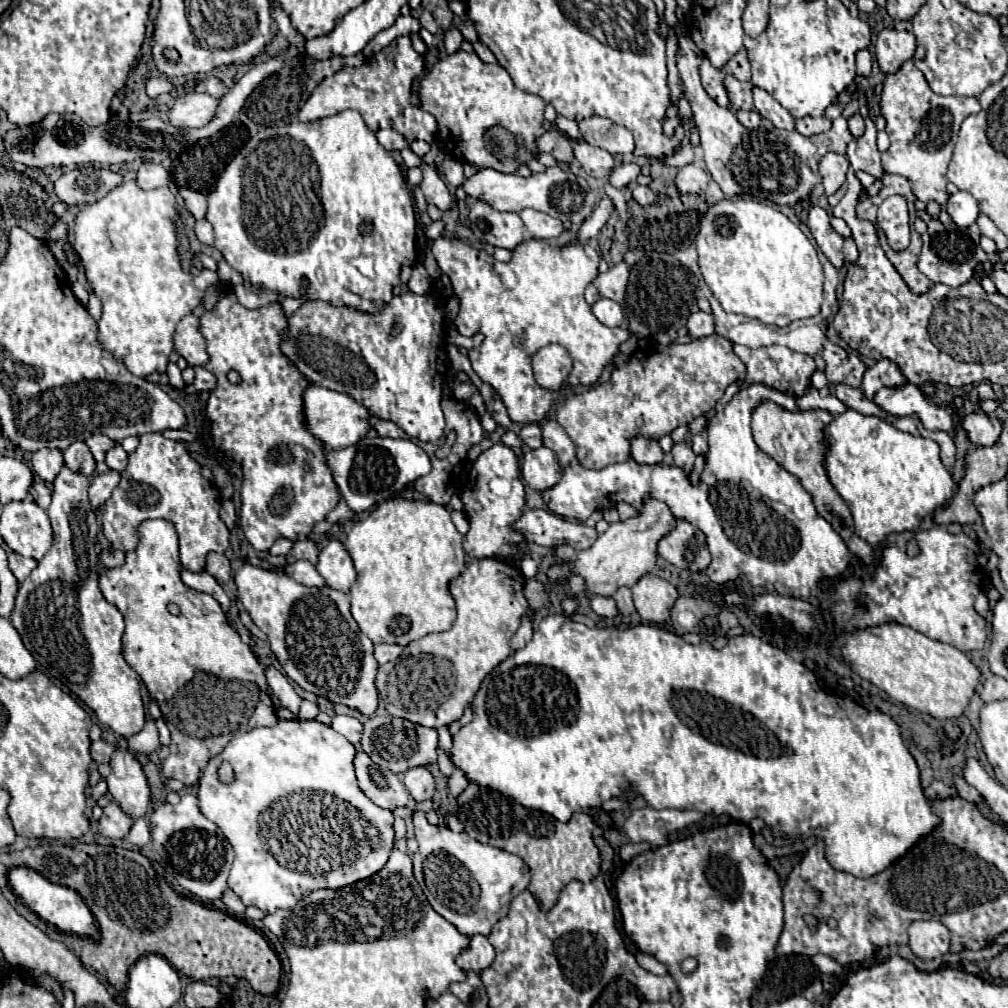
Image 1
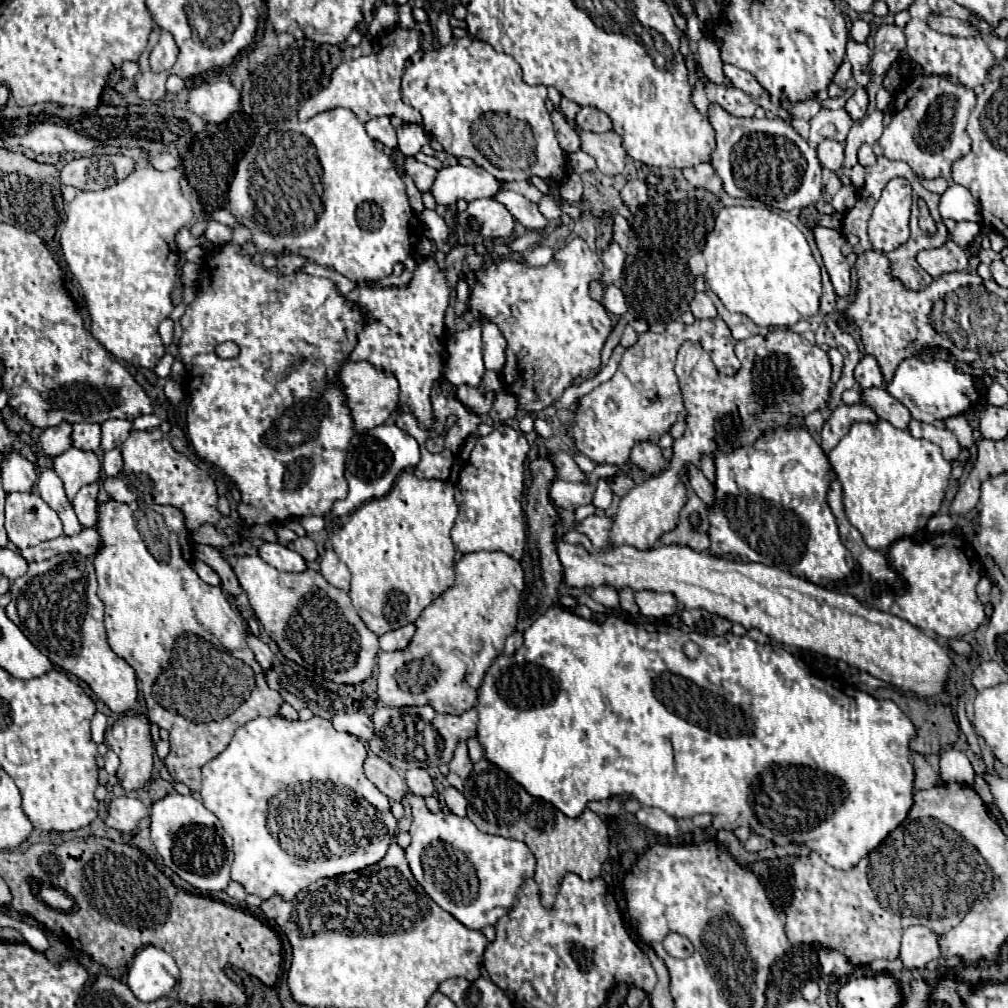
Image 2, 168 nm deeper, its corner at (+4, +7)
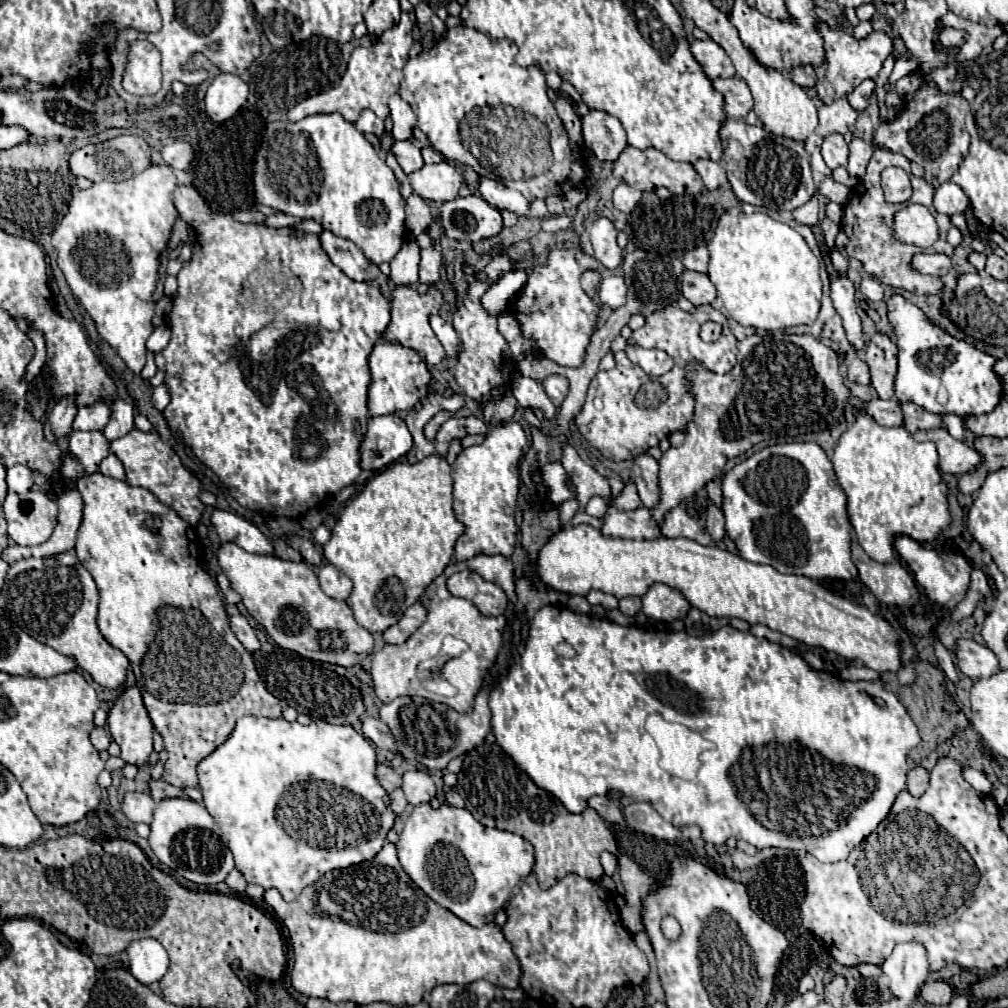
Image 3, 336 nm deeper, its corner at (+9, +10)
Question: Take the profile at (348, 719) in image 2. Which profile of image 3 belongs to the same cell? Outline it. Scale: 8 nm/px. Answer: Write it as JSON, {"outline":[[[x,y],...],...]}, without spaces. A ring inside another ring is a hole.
{"outline":[[[362,718],[362,734],[372,740],[378,748],[382,750],[390,750],[390,752],[396,752],[396,746],[394,746],[394,736],[390,734],[390,728],[378,720],[378,718]]]}

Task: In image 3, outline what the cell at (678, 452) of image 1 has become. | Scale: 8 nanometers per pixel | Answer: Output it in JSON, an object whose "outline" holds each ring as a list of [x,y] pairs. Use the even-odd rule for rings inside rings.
{"outline":[[[708,500],[708,520],[706,520],[706,530],[712,536],[714,542],[722,542],[726,538],[726,530],[724,530],[724,514],[720,508],[716,508],[710,500]]]}

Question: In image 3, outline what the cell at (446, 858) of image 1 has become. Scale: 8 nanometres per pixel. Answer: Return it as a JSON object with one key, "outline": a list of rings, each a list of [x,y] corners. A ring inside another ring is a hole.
{"outline":[[[430,804],[416,806],[404,824],[404,830],[396,842],[396,850],[404,872],[414,880],[416,886],[420,886],[434,902],[476,928],[484,926],[488,916],[506,906],[514,886],[518,886],[534,866],[534,848],[528,840],[514,832],[486,828],[466,808],[456,808],[450,804],[442,804],[440,808],[432,808]]]}

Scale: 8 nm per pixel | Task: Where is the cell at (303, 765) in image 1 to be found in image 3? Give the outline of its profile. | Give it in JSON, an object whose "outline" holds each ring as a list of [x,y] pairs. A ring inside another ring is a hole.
{"outline":[[[244,716],[236,722],[234,732],[230,738],[218,746],[208,758],[204,758],[198,764],[198,780],[200,780],[200,790],[204,794],[204,804],[214,822],[220,826],[222,834],[228,840],[228,848],[234,854],[236,868],[244,874],[248,884],[260,884],[262,888],[278,888],[284,900],[292,902],[300,896],[300,892],[314,884],[318,878],[322,878],[326,872],[336,870],[336,868],[348,868],[354,864],[360,864],[364,860],[372,860],[384,846],[386,842],[386,832],[392,828],[396,814],[390,808],[390,798],[388,792],[380,786],[376,778],[376,752],[370,744],[368,738],[358,734],[352,726],[334,726],[322,720],[314,720],[308,726],[302,726],[298,722],[288,722],[284,718],[272,720],[272,718],[258,718],[258,716]]]}

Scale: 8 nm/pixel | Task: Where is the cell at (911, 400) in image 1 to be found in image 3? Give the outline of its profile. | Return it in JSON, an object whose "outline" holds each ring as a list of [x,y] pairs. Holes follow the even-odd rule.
{"outline":[[[900,294],[888,298],[888,322],[896,334],[898,346],[896,398],[900,402],[914,402],[928,412],[952,412],[962,418],[990,414],[998,406],[1002,400],[1002,378],[994,372],[994,356],[978,350],[966,340],[950,336]]]}

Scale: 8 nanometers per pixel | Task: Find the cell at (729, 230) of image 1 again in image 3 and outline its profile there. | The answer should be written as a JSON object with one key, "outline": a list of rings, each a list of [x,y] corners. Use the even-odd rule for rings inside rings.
{"outline":[[[726,212],[718,220],[714,238],[708,244],[708,248],[710,248],[708,276],[720,296],[720,298],[716,297],[712,306],[726,316],[730,329],[738,341],[755,334],[756,330],[774,332],[774,330],[786,330],[800,324],[814,324],[820,312],[820,298],[822,298],[820,262],[814,256],[814,252],[808,248],[804,238],[796,230],[792,230],[788,224],[772,220],[768,214],[762,214],[762,212],[742,214],[742,216],[734,216],[732,212]],[[732,320],[738,326],[742,326],[744,330],[742,334],[734,332]]]}

